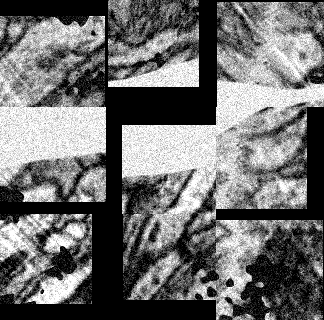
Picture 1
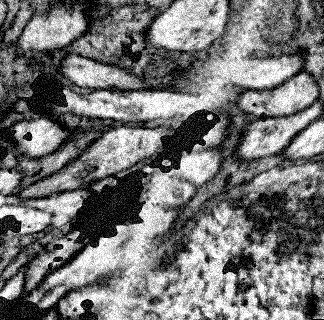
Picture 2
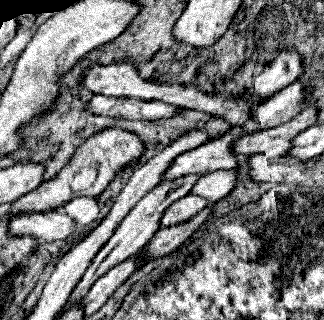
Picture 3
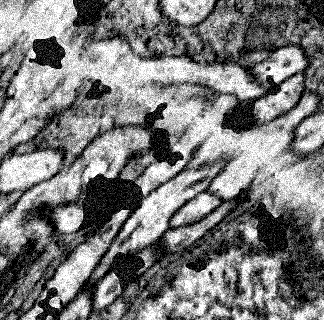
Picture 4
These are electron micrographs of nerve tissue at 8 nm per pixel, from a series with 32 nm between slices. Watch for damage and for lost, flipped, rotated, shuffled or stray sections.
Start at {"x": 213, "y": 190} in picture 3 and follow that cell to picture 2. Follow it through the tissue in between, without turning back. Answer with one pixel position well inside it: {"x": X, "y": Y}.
{"x": 198, "y": 169}

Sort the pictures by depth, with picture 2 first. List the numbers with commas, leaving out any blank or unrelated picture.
2, 3, 4, 1

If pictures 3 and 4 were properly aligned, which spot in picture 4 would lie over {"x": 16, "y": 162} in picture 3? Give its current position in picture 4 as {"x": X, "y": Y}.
{"x": 27, "y": 150}

